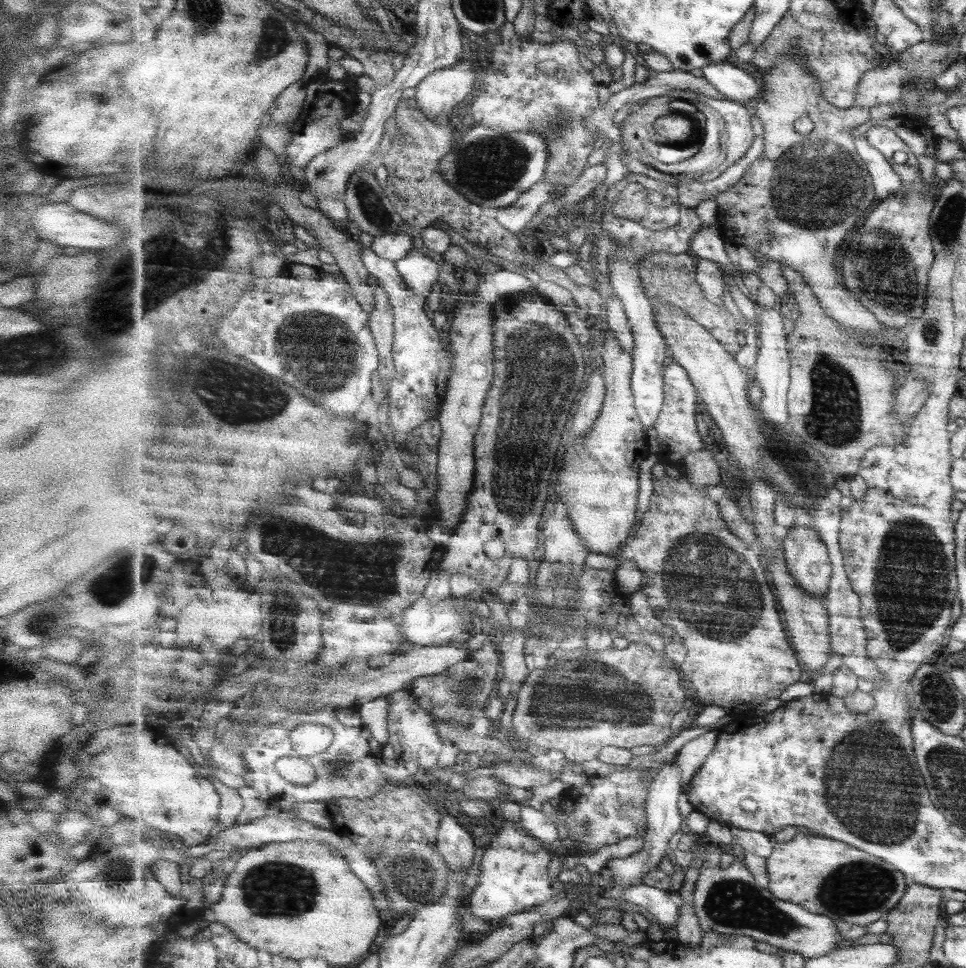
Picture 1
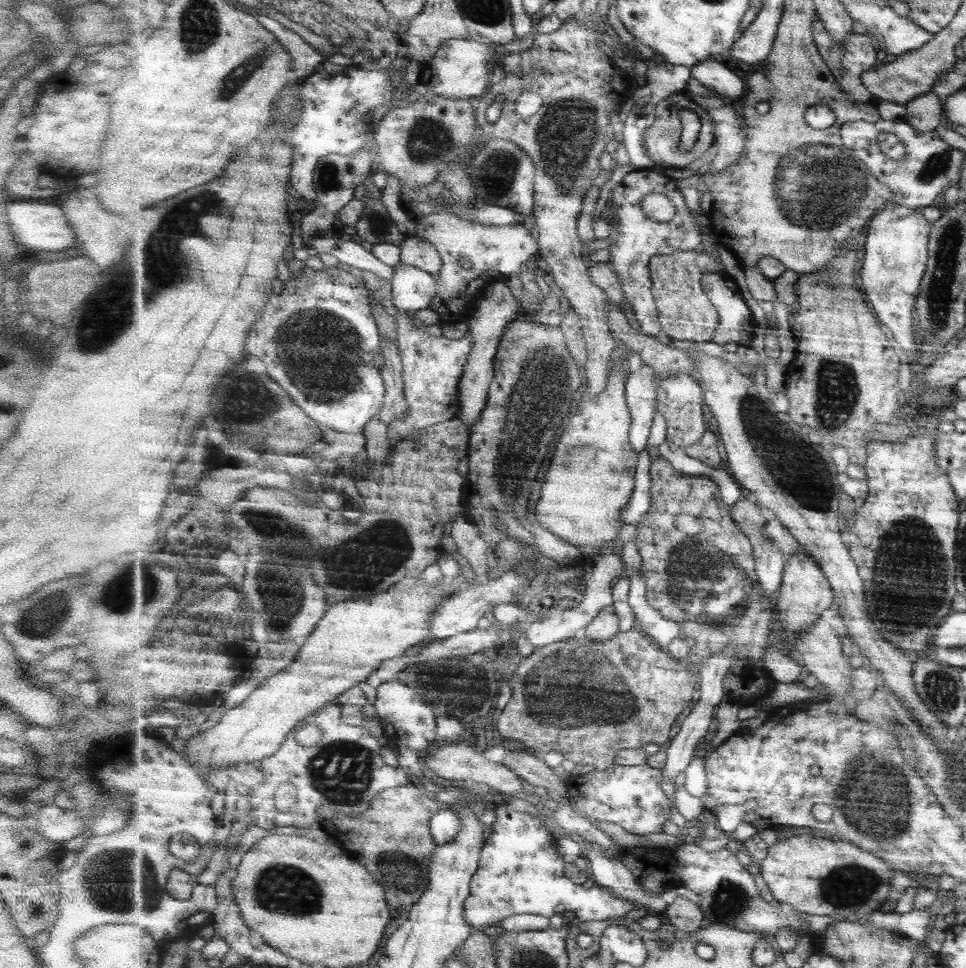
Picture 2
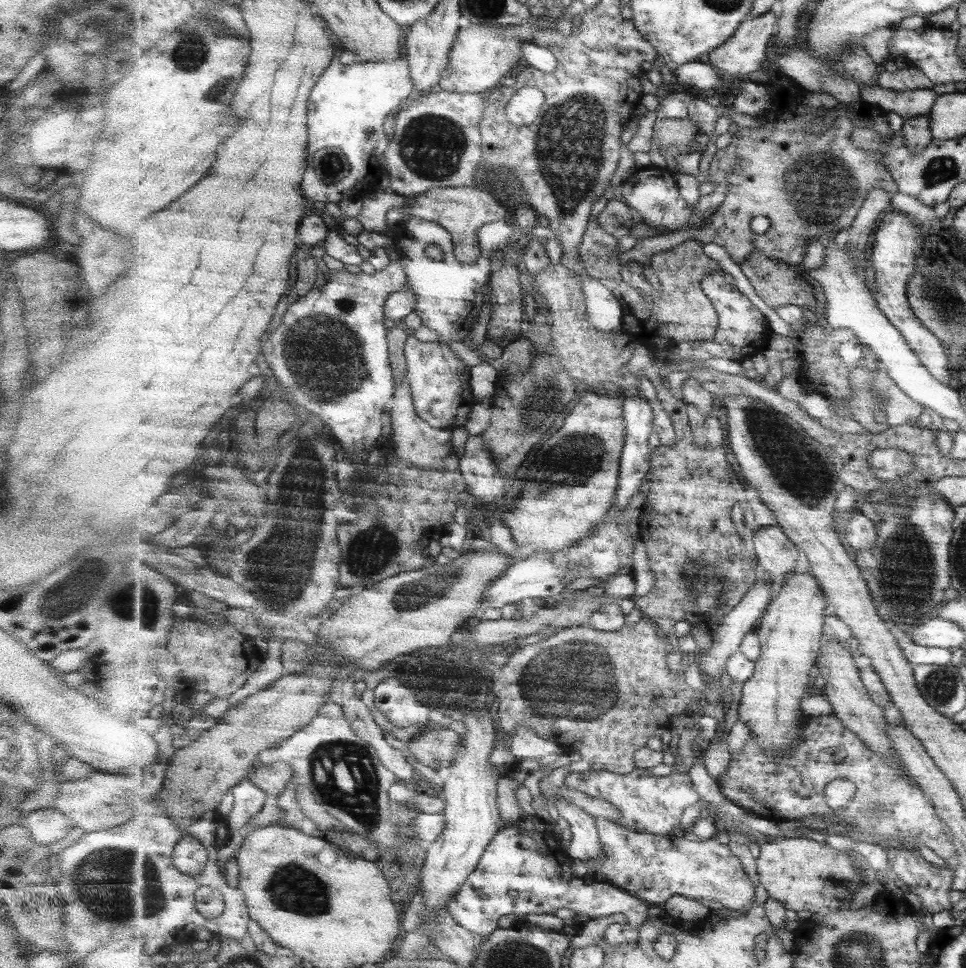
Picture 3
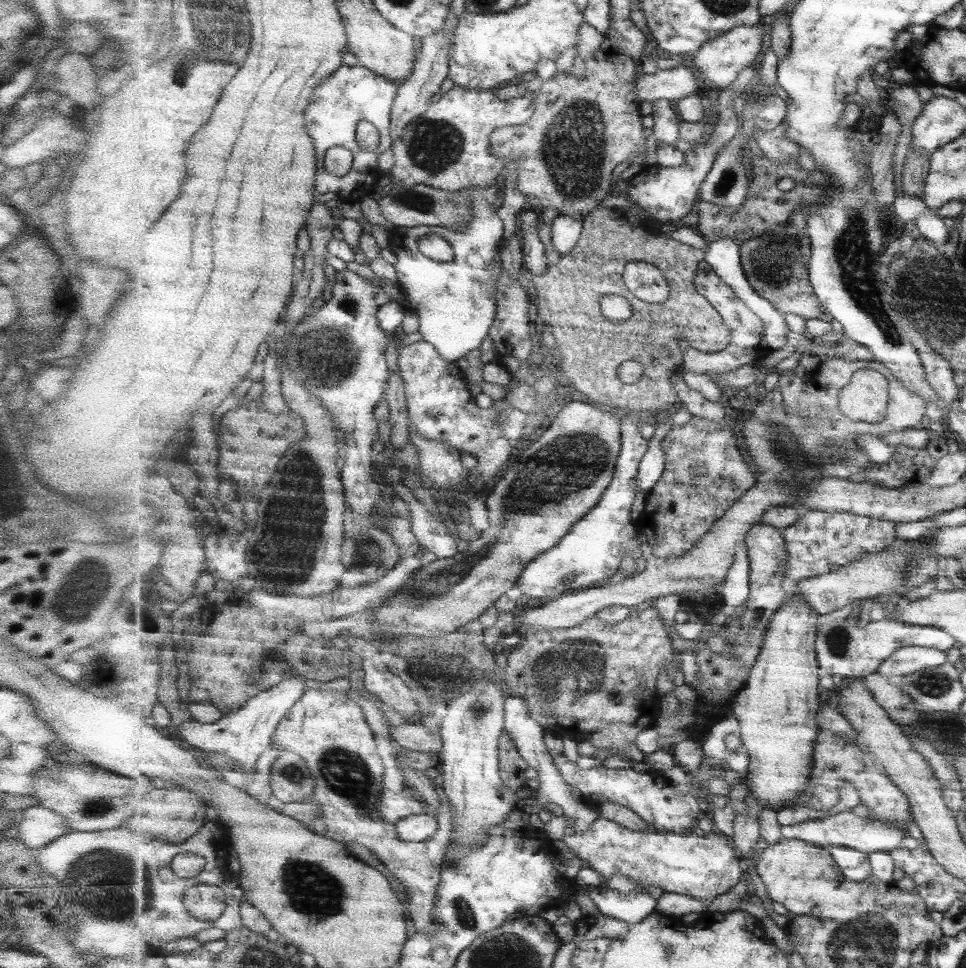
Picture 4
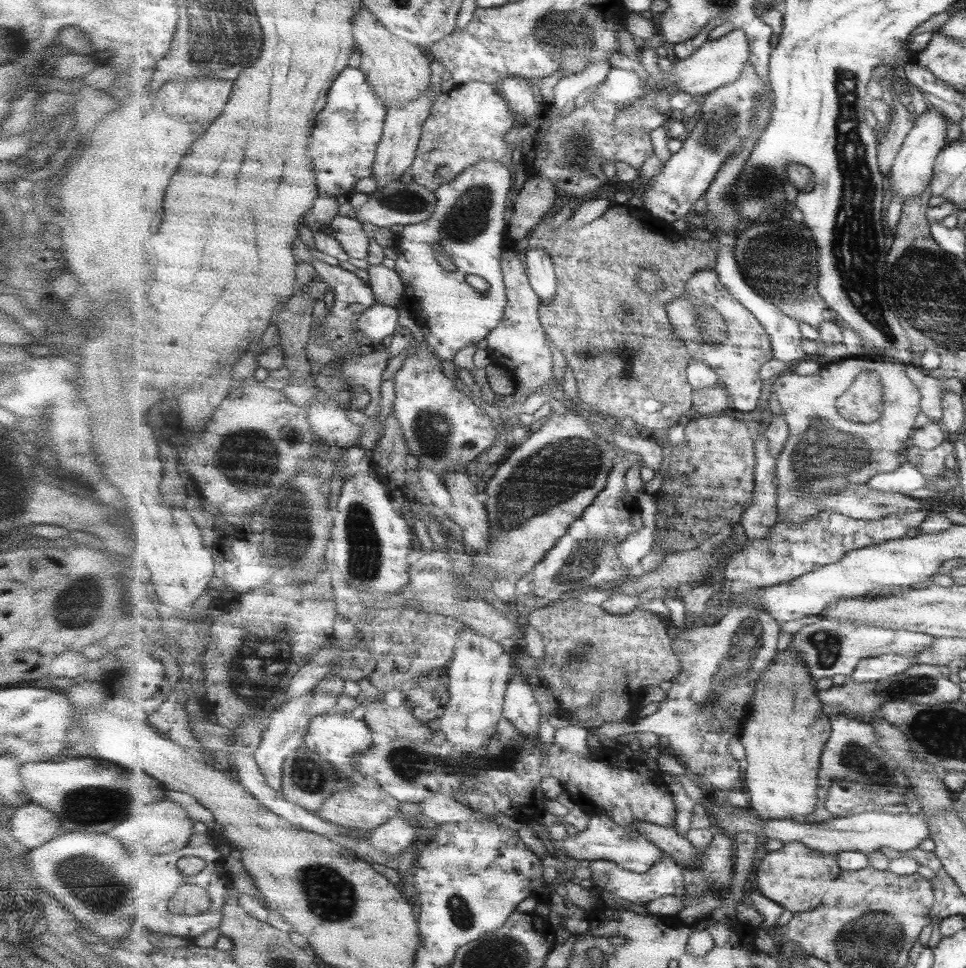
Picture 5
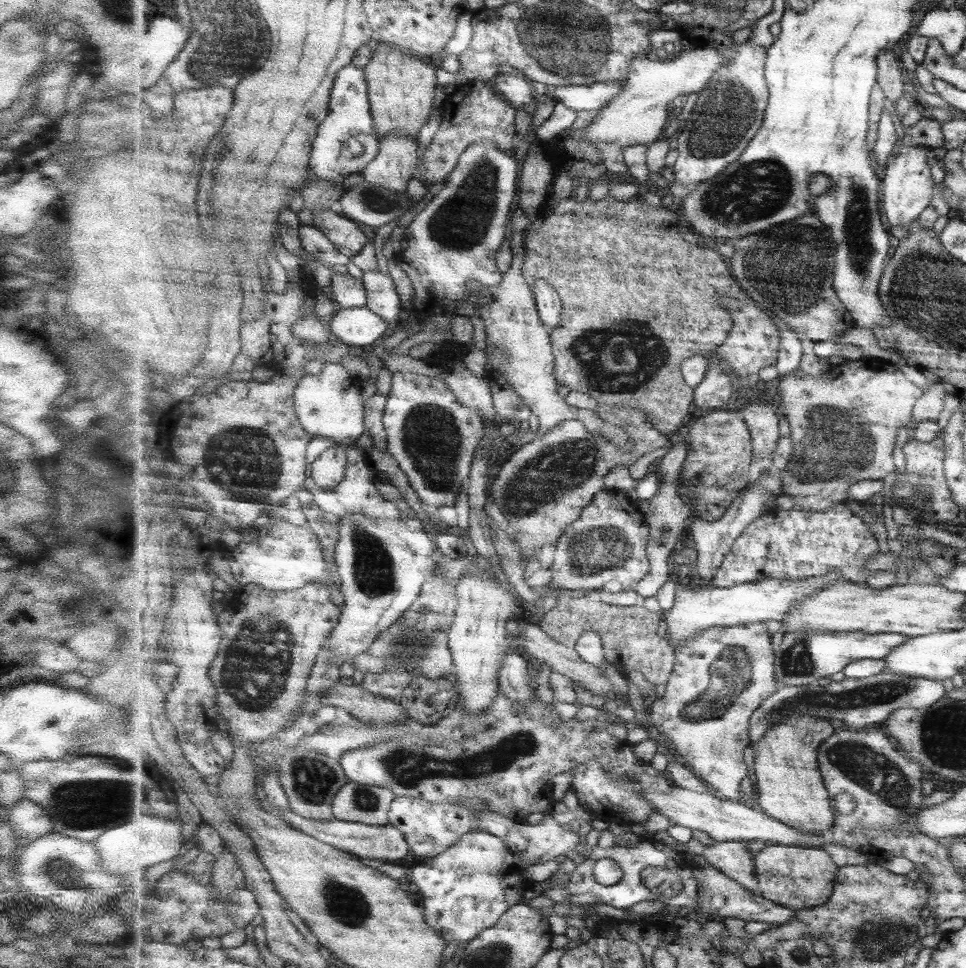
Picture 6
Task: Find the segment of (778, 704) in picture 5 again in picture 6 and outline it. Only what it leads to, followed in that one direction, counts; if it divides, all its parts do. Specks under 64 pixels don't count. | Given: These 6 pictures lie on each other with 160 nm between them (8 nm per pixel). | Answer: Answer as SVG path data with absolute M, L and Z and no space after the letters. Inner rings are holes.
M794 714L775 723L759 740L753 742L755 749L754 775L757 794L756 806L771 818L794 826L805 834L829 835L838 813L834 810L833 798L822 777L819 764L819 748L835 734L835 722L811 715Z

